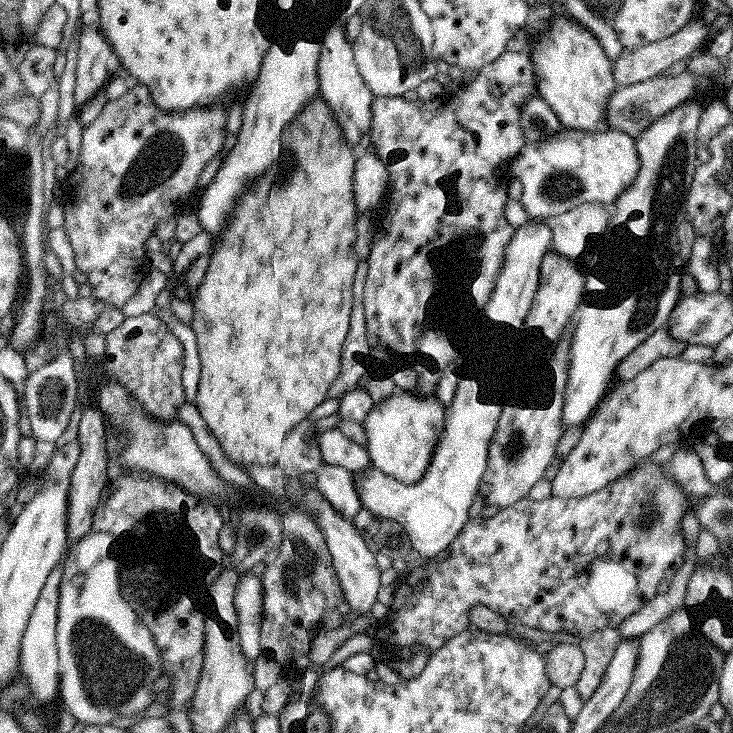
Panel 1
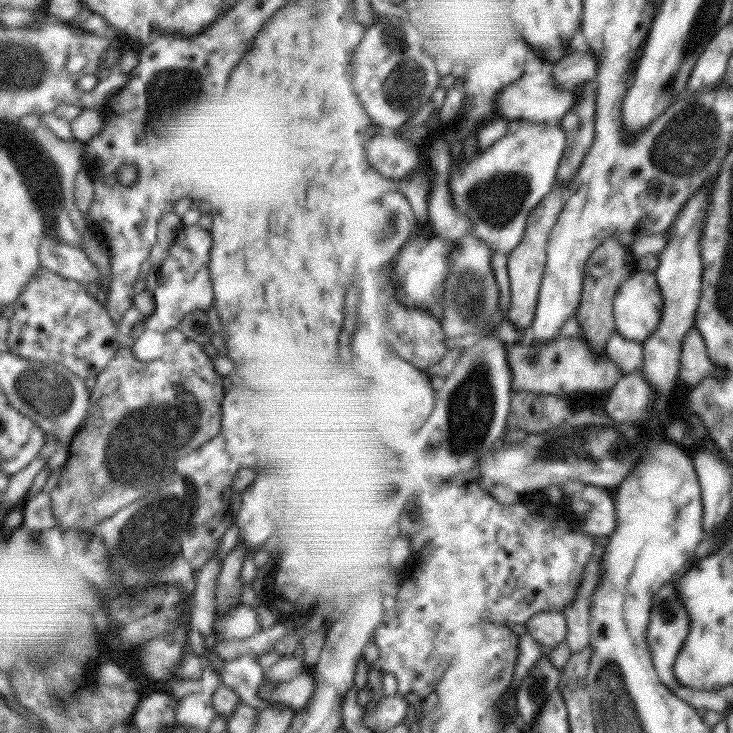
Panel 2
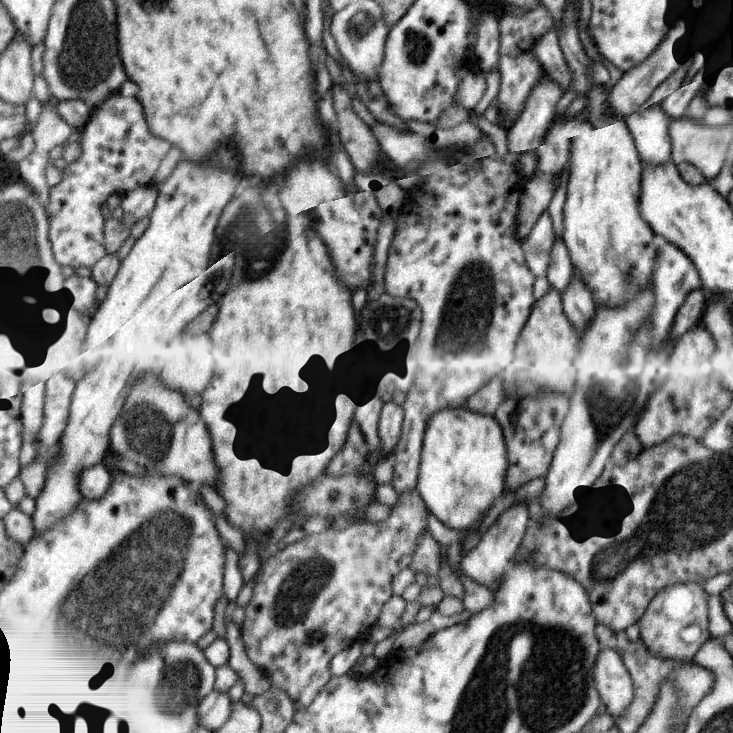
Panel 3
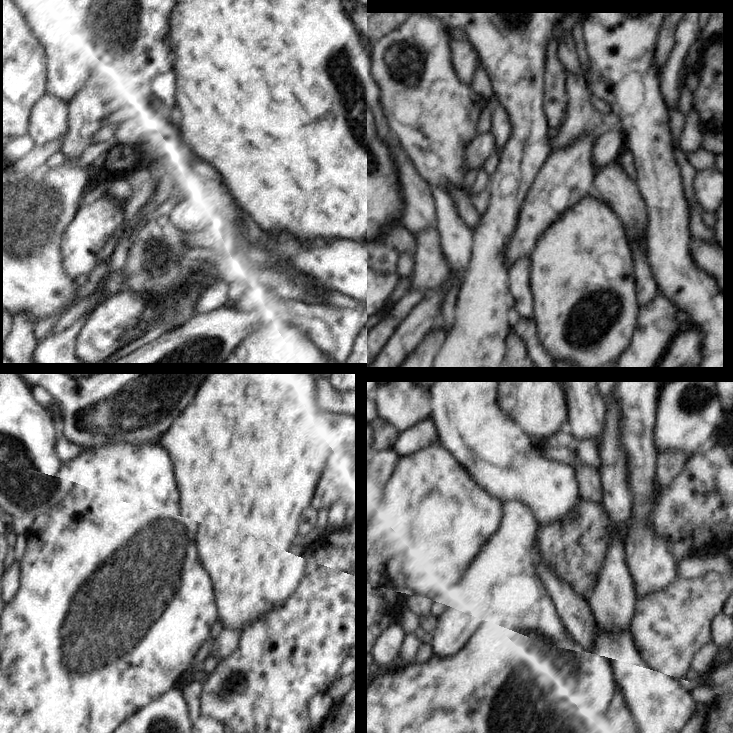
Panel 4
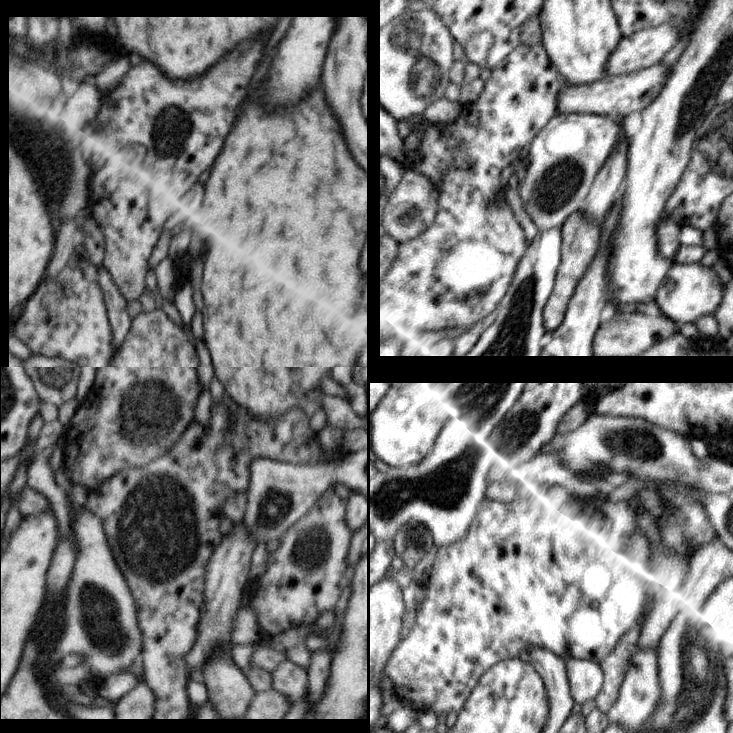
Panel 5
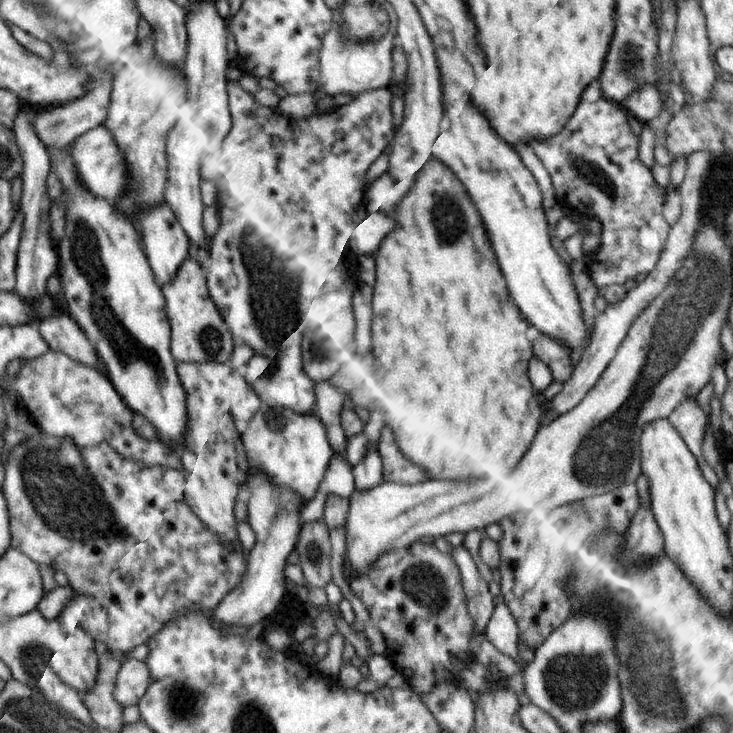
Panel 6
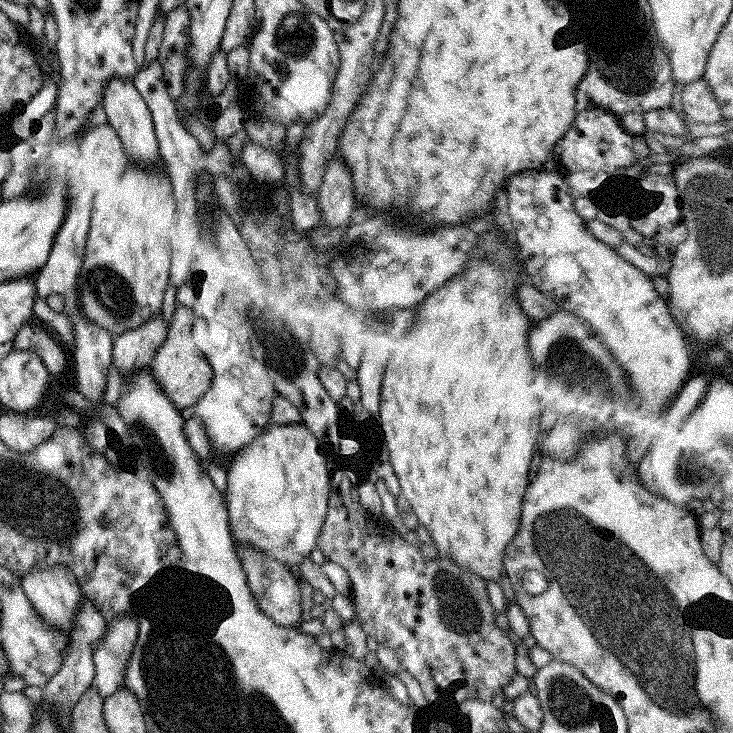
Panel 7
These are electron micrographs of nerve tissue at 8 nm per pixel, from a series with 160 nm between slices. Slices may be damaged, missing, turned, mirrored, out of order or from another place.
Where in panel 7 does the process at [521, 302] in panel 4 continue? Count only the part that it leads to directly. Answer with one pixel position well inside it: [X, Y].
[185, 161]

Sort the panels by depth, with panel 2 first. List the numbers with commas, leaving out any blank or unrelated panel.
2, 5, 1, 6, 3, 7, 4

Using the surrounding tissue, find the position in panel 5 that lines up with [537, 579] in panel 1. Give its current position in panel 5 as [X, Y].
[563, 588]

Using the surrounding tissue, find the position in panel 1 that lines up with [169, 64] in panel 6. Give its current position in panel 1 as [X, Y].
[573, 62]

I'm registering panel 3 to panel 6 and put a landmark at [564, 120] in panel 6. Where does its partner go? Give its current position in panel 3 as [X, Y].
[144, 108]

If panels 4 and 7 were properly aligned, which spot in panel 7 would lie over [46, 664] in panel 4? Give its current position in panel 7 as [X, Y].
[687, 654]

